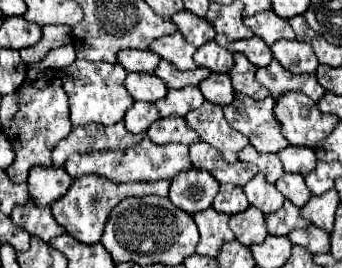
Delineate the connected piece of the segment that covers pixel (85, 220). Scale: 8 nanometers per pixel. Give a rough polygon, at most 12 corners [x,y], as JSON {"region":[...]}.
{"region":[[75,179],[51,207],[81,243],[97,243],[113,205],[125,197],[167,197],[169,181]]}

